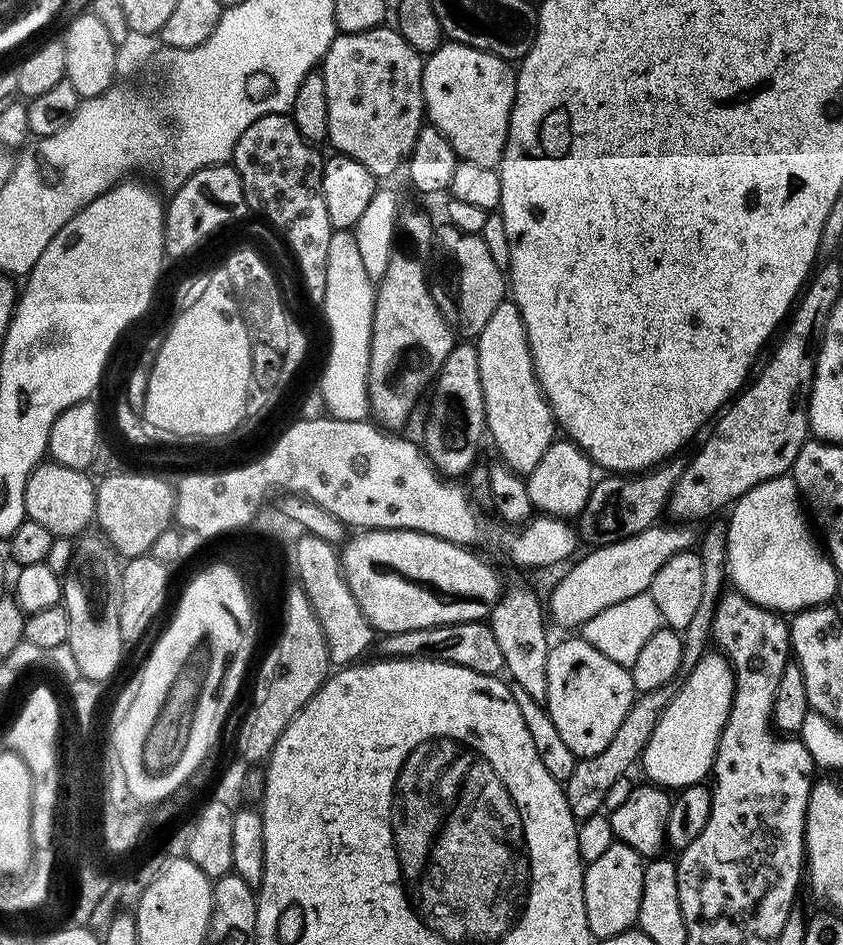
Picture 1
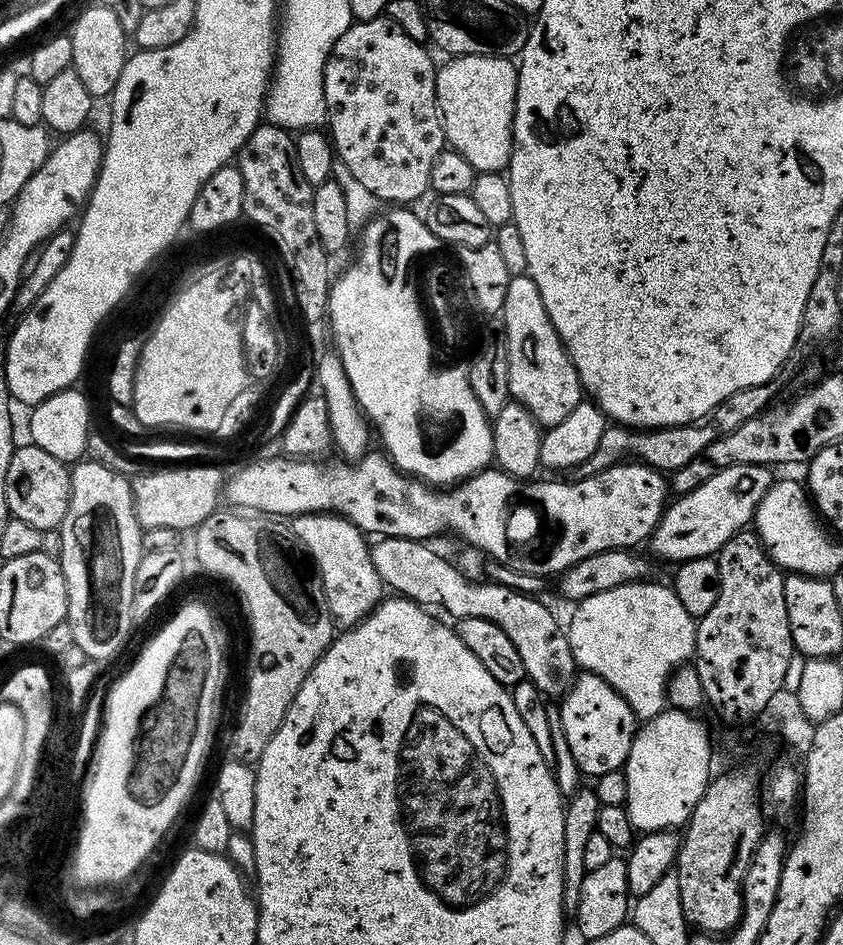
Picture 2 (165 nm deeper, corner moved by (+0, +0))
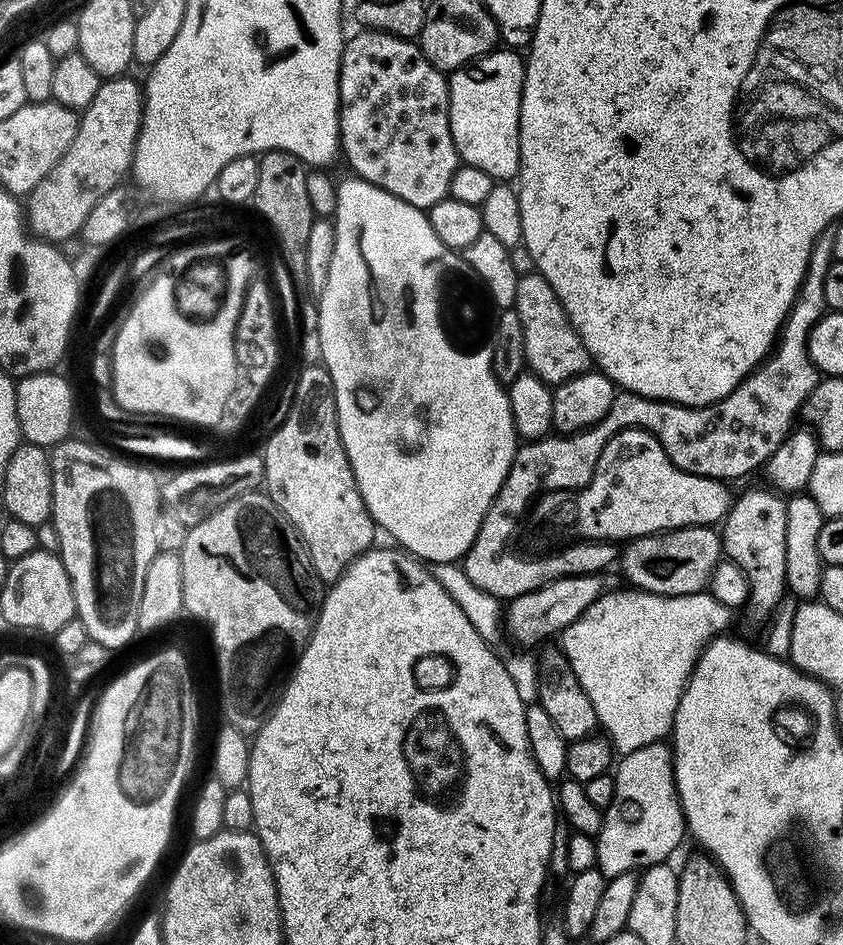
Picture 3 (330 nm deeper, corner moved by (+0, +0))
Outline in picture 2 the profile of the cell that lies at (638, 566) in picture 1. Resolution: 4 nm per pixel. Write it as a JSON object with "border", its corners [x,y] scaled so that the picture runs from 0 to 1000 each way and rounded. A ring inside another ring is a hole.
{"border":[[[872,491],[851,496],[833,512],[827,511],[805,524],[809,526],[802,531],[796,530],[789,537],[782,553],[770,567],[770,585],[798,597],[828,589],[846,589],[871,565],[881,562],[893,551],[898,535],[918,510],[915,499],[910,492],[904,491]]]}

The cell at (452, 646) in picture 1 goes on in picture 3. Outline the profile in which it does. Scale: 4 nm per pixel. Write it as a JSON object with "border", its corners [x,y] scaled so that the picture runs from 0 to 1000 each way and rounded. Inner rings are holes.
{"border":[[[709,605],[662,612],[638,624],[629,624],[629,629],[619,629],[614,633],[601,636],[600,647],[595,652],[600,669],[622,681],[633,681],[638,677],[648,676],[649,673],[663,674],[669,666],[686,658],[688,651],[711,631],[716,630],[719,625],[716,613],[718,611]]]}

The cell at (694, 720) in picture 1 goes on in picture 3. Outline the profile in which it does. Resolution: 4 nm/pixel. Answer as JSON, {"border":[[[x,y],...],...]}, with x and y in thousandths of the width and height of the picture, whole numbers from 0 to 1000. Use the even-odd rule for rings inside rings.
{"border":[[[784,785],[782,787],[772,787],[771,789],[762,789],[762,794],[752,794],[751,796],[739,797],[740,804],[730,810],[728,820],[731,823],[731,831],[728,832],[728,849],[722,855],[715,856],[716,869],[714,870],[714,878],[711,885],[706,886],[707,891],[707,913],[711,922],[718,928],[725,929],[744,923],[746,925],[753,924],[756,921],[770,919],[772,914],[785,914],[794,909],[792,905],[805,895],[810,889],[814,889],[814,873],[811,871],[811,859],[807,855],[807,842],[802,839],[802,824],[800,823],[800,811],[797,810],[797,793],[791,786]]]}

